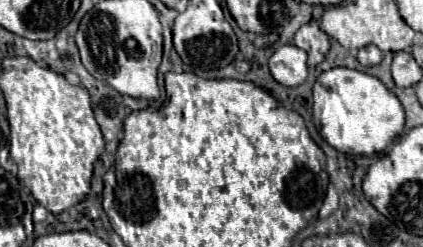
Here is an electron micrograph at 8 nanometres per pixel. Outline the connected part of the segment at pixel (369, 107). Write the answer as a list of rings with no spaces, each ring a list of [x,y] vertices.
[[[335,67],[321,73],[313,87],[313,123],[321,137],[341,153],[373,157],[385,151],[405,127],[405,109],[377,77]]]

